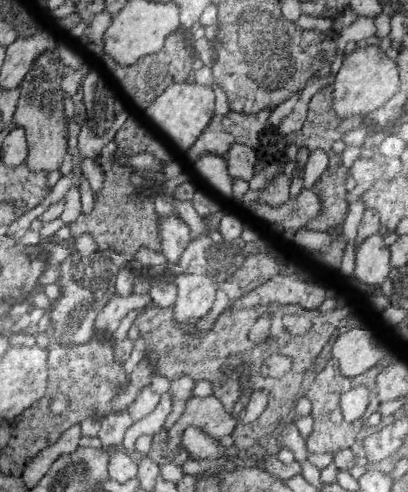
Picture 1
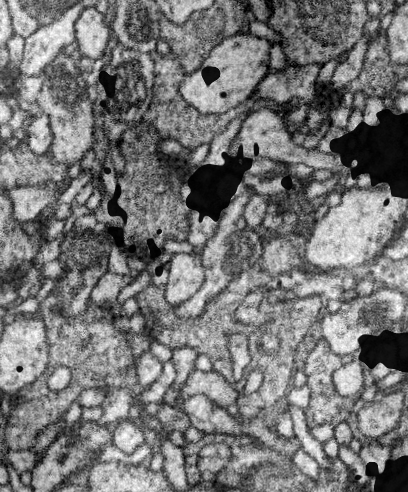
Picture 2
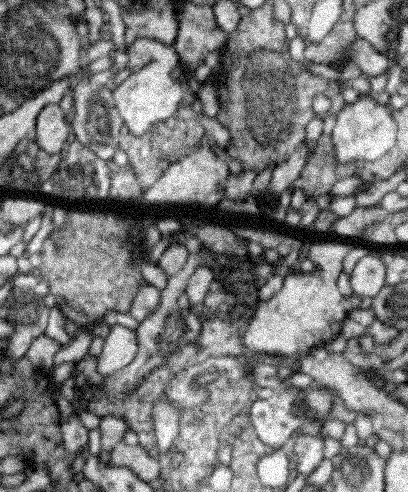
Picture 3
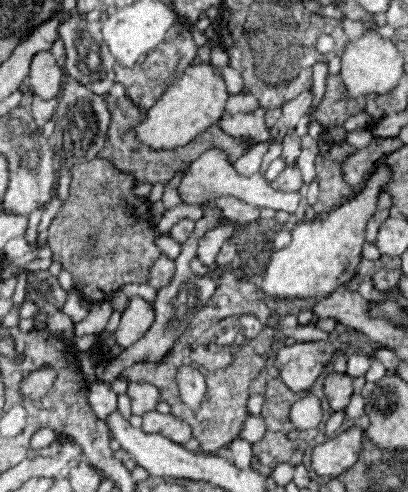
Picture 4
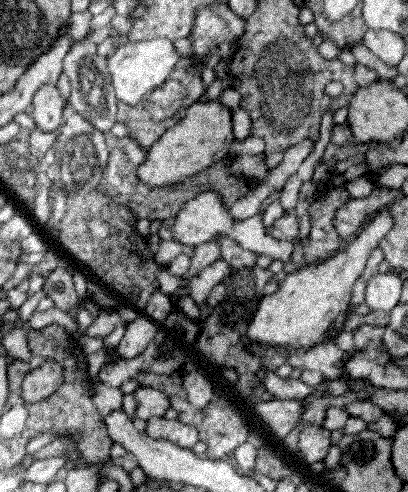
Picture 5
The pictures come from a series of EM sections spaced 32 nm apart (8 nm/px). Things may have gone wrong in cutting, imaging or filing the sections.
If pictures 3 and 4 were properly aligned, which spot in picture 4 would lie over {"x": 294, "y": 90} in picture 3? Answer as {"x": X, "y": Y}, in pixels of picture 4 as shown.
{"x": 296, "y": 33}

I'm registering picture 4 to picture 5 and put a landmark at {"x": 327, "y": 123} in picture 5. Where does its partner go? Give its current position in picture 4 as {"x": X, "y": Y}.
{"x": 321, "y": 78}

